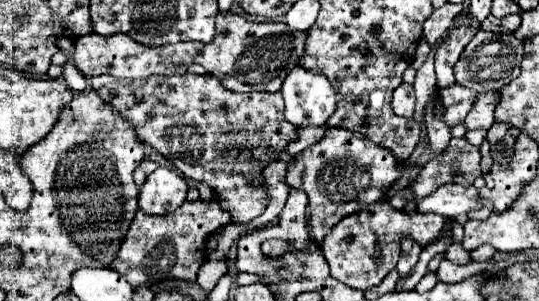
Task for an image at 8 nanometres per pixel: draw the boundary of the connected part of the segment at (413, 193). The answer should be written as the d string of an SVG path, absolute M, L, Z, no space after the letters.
M451 138L447 150L441 152L439 156L435 156L433 160L429 160L423 166L419 178L411 184L411 188L409 186L401 188L401 192L395 194L389 200L389 204L393 208L397 208L397 210L403 210L405 198L413 198L417 202L417 200L425 198L425 194L431 194L433 190L437 190L437 186L443 186L443 184L449 184L449 182L451 184L461 184L461 186L473 186L473 182L475 182L477 176L481 176L481 152L479 152L479 146L473 146L465 138Z

